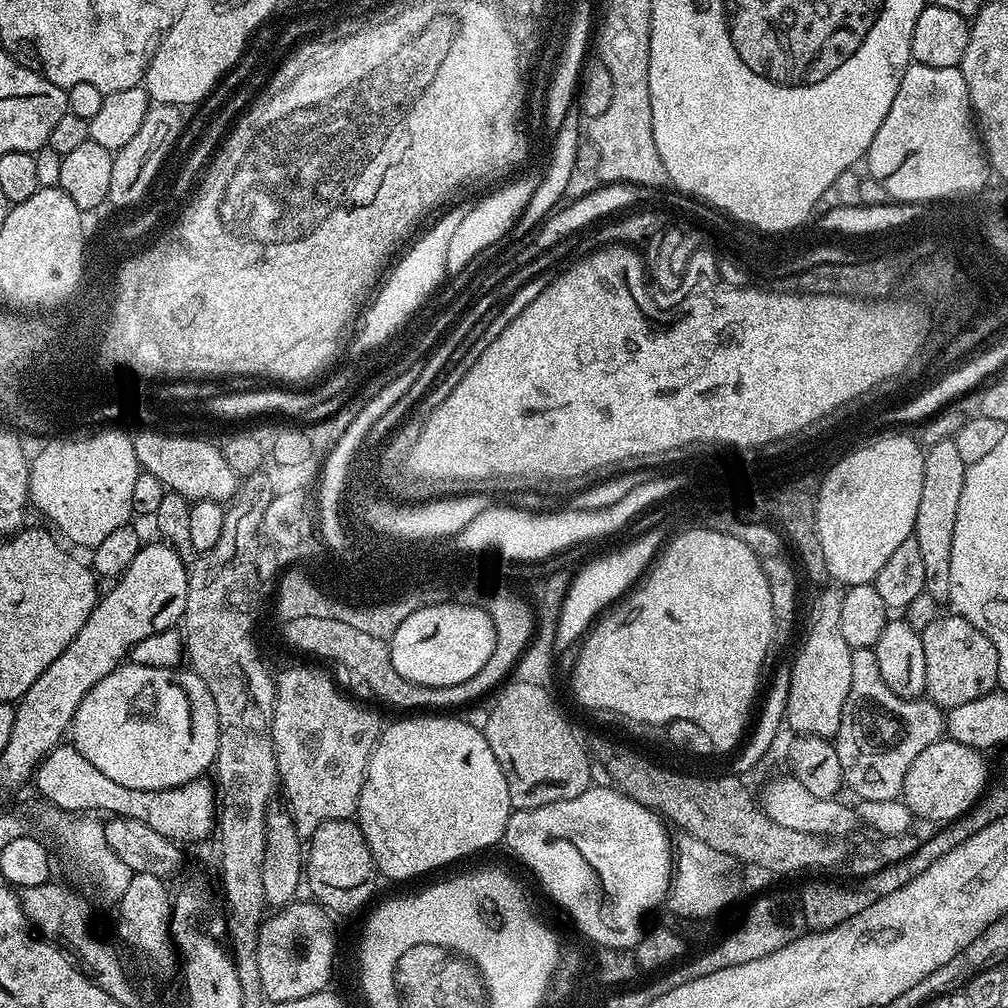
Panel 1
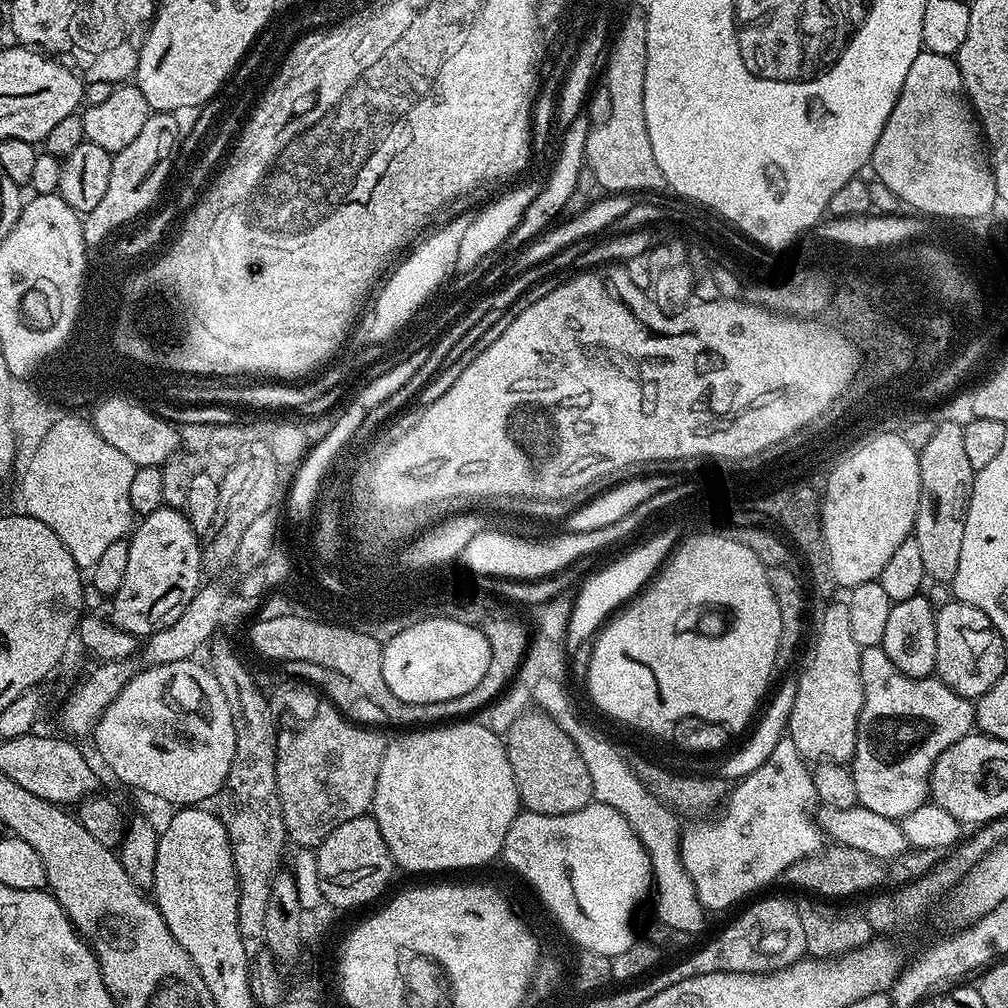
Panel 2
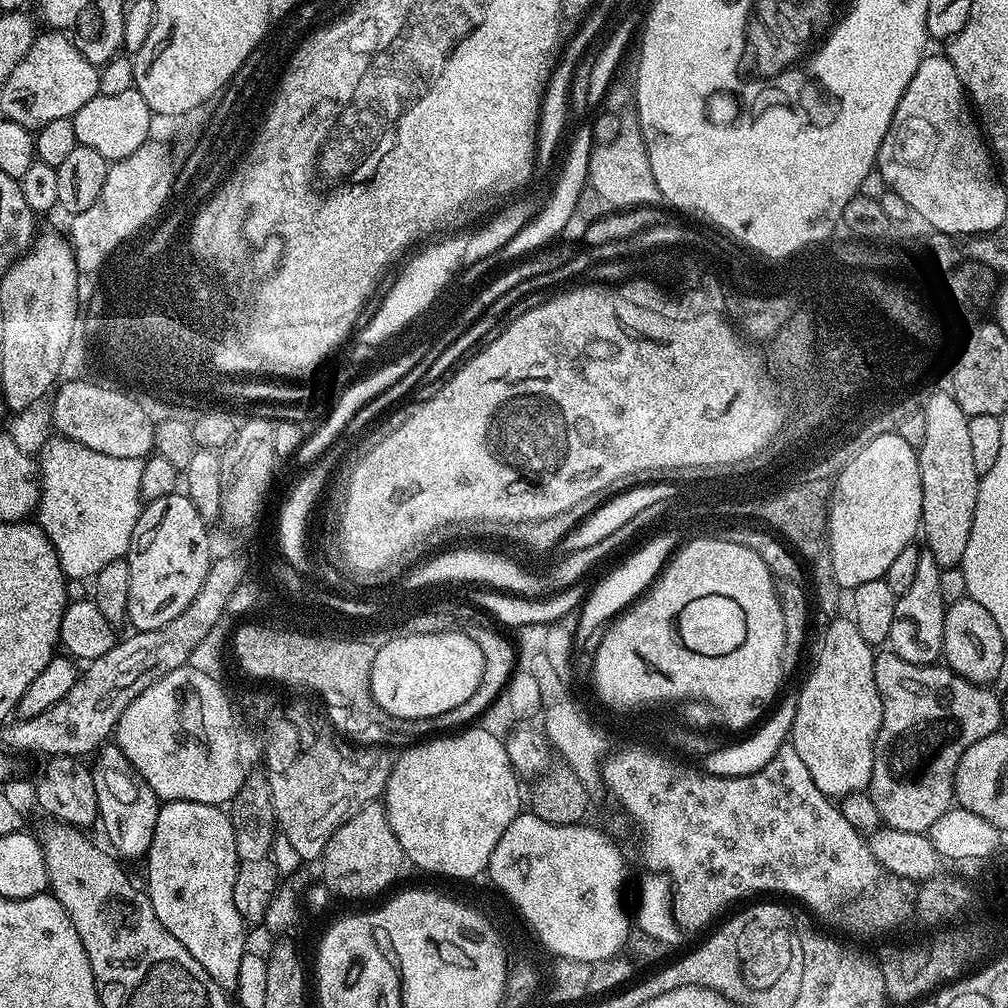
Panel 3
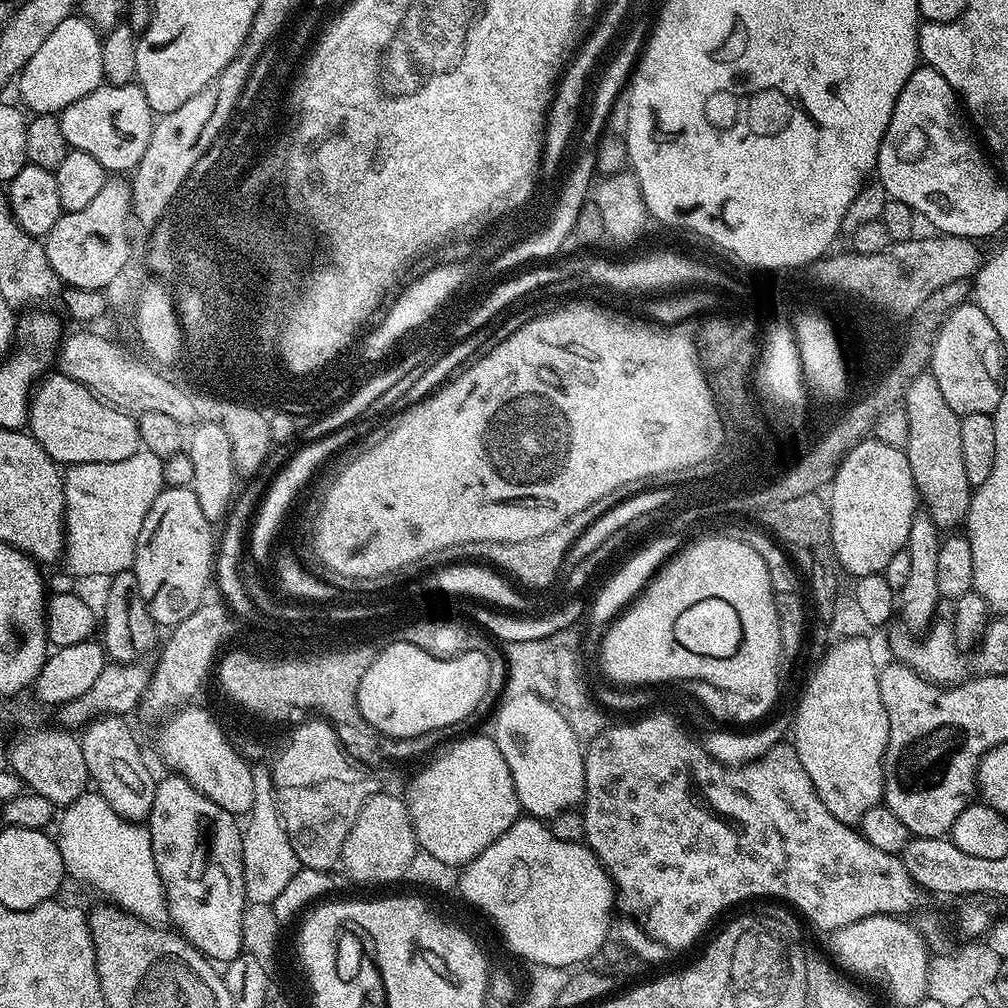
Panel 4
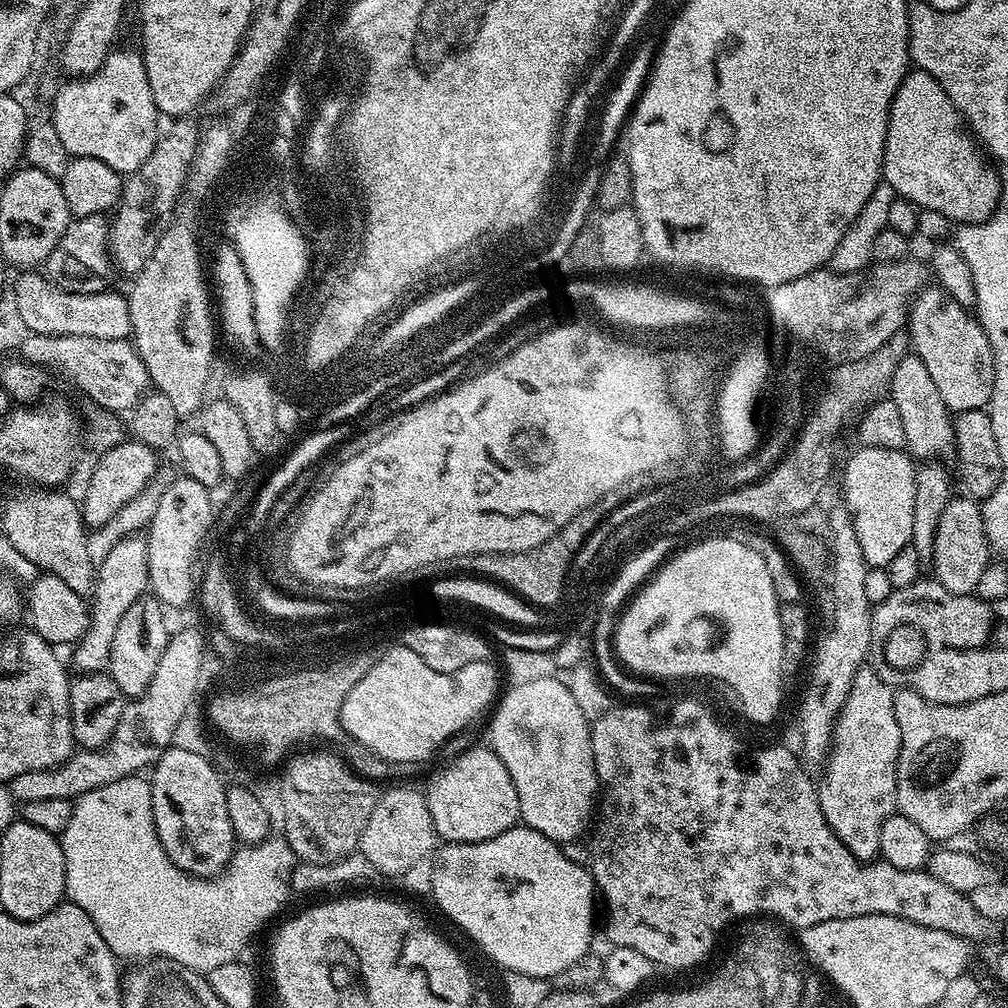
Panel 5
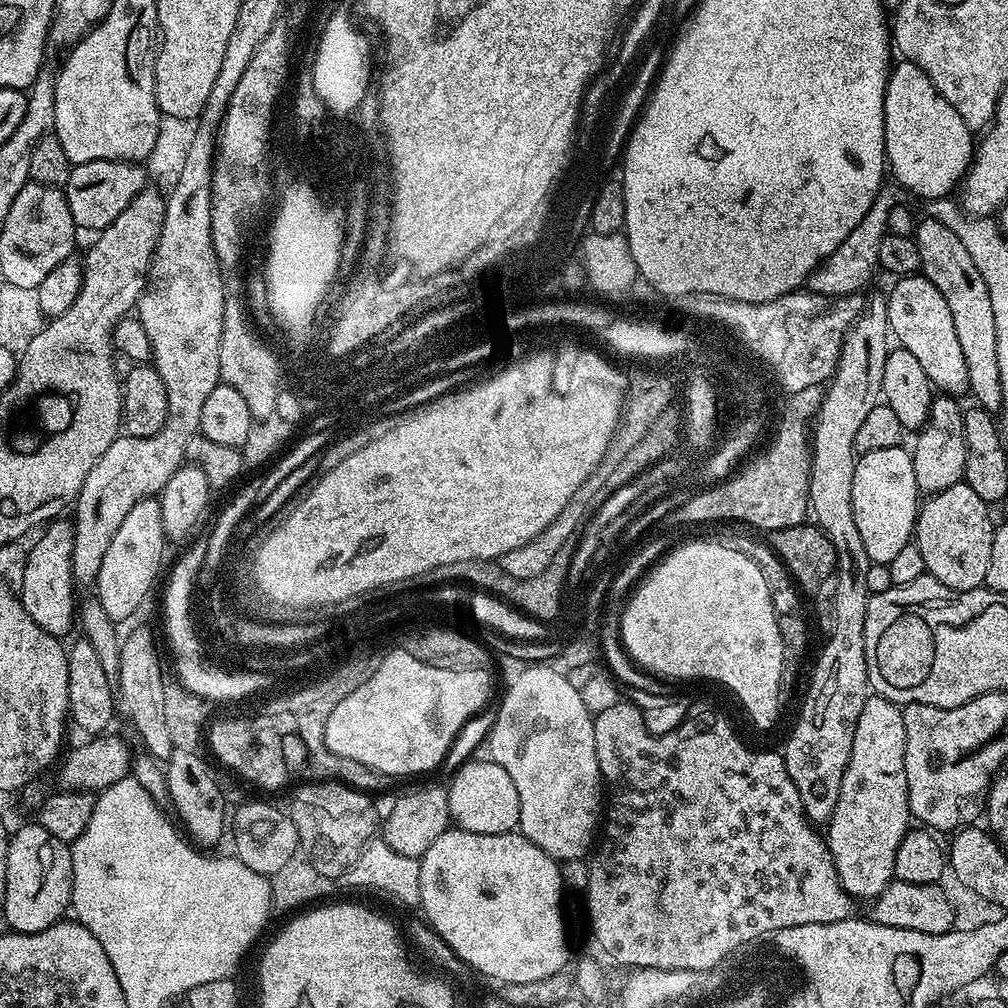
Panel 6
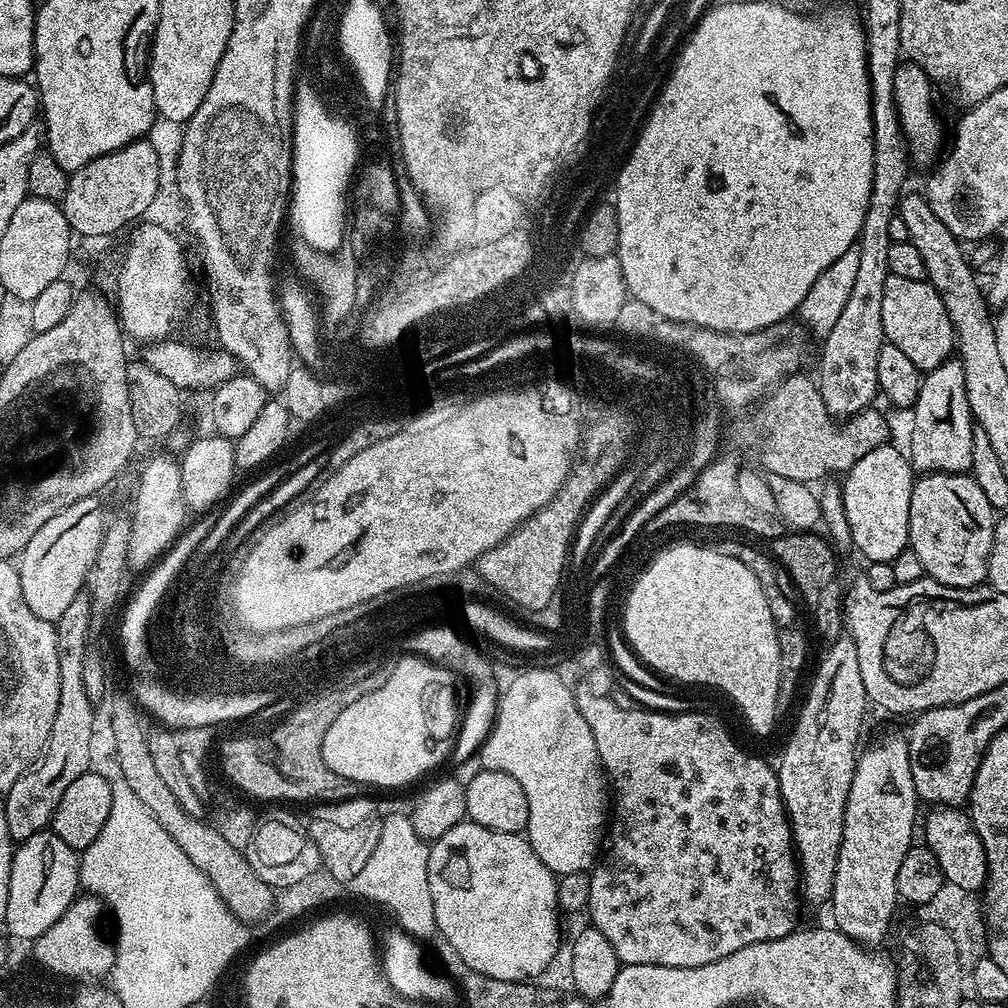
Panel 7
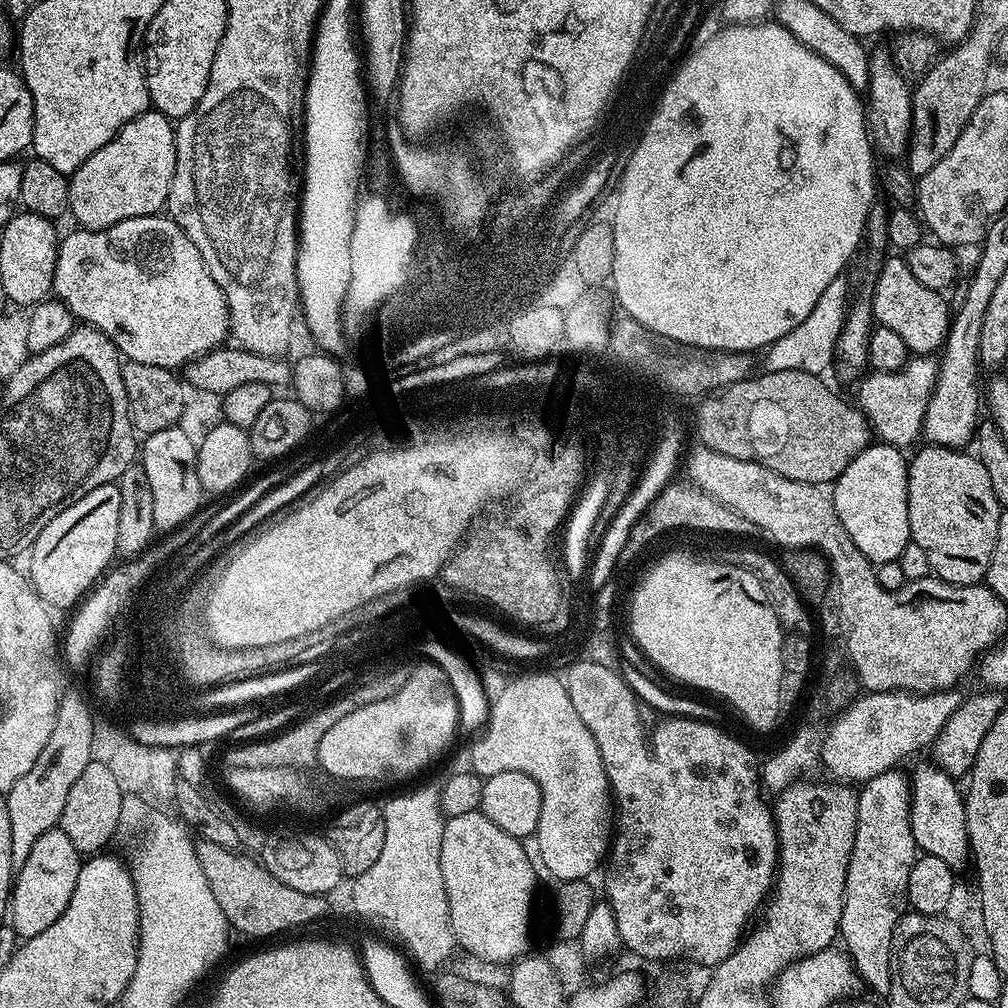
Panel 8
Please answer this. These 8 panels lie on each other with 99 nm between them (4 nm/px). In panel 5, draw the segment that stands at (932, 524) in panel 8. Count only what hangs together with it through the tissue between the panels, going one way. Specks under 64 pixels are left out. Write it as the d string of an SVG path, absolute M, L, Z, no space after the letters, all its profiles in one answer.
M957 495L949 500L946 510L942 510L942 518L938 518L938 528L934 534L930 561L931 575L942 586L946 586L950 594L971 596L975 593L978 581L988 569L989 563L990 549L982 522L980 504L967 495Z

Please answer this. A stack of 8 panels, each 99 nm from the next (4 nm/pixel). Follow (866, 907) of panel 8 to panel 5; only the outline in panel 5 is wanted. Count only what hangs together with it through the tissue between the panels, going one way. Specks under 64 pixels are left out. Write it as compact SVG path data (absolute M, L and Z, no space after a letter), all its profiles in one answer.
M871 666L858 670L854 682L850 686L850 694L844 699L844 704L836 716L832 729L832 743L830 751L823 765L824 785L819 785L820 805L822 814L834 830L834 834L854 854L854 858L865 862L872 862L880 854L880 834L882 822L897 811L896 806L896 763L902 746L902 730L898 730L898 718L894 718L893 689Z

